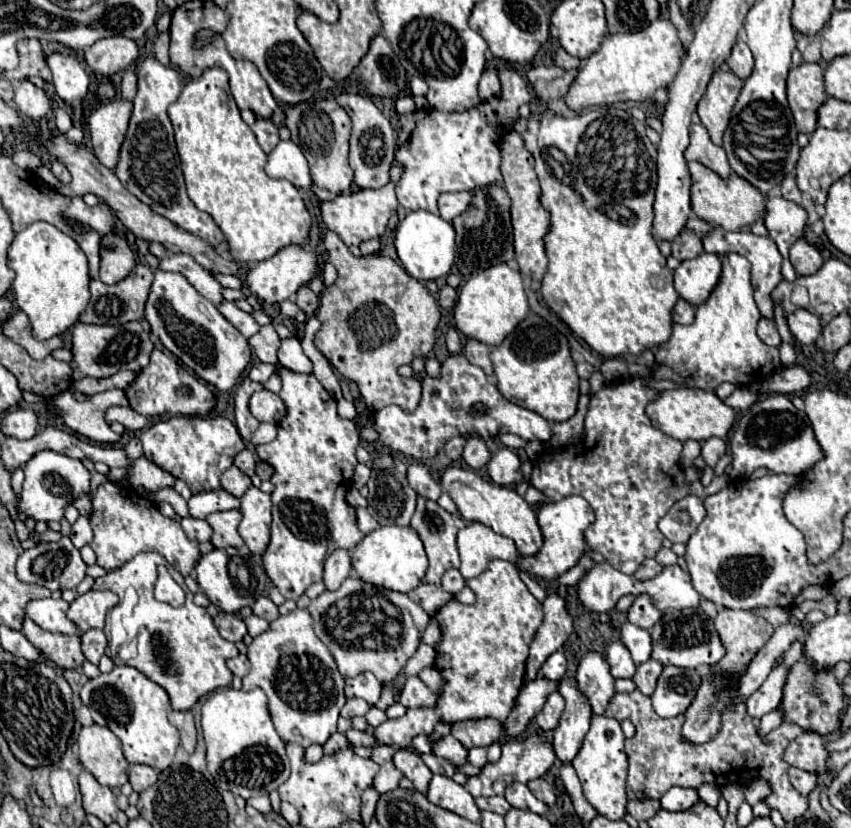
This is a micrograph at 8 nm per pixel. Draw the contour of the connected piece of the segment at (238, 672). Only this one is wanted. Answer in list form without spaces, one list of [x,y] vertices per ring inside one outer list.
[[[238,654],[236,658],[230,658],[228,660],[228,668],[232,670],[232,674],[234,676],[246,676],[246,672],[250,670],[250,660],[248,660],[248,656],[244,656],[244,654]]]

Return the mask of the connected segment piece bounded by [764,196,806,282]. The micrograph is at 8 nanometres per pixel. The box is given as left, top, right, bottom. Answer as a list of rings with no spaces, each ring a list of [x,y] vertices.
[[[780,196],[766,200],[766,212],[764,212],[764,224],[768,228],[770,238],[776,242],[778,250],[783,257],[782,276],[785,280],[793,282],[797,275],[789,261],[788,248],[802,238],[804,226],[806,226],[806,212],[802,206],[782,200]]]

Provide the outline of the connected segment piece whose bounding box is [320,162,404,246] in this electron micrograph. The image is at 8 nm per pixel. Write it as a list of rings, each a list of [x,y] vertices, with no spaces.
[[[394,162],[390,166],[390,182],[382,188],[376,190],[354,190],[350,194],[338,194],[334,200],[324,200],[320,202],[320,212],[322,212],[322,220],[326,224],[328,230],[336,232],[344,244],[360,244],[362,240],[370,240],[374,236],[382,236],[388,224],[388,218],[398,210],[398,202],[396,202],[396,184],[402,176],[404,168]]]

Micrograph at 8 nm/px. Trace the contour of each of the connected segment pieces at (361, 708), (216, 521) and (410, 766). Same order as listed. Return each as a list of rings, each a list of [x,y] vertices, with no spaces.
[[[352,698],[352,700],[348,700],[348,702],[344,704],[344,708],[342,708],[340,716],[344,716],[344,718],[364,716],[368,710],[370,710],[370,706],[366,704],[366,700],[362,700],[362,698]]]
[[[226,510],[226,512],[214,512],[206,516],[206,522],[212,528],[212,544],[216,548],[242,548],[244,540],[238,534],[238,524],[240,524],[240,512],[238,510]]]
[[[396,750],[394,766],[416,786],[418,792],[426,794],[426,788],[428,788],[428,782],[432,778],[432,772],[416,754],[412,754],[408,750]]]

